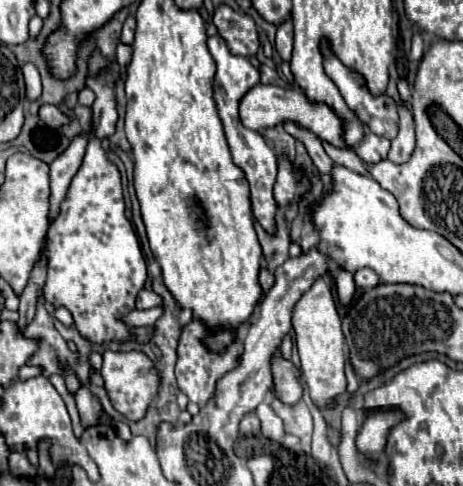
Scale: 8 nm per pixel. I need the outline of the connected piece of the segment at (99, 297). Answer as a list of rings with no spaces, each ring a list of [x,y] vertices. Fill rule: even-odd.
[[[92,136],[92,146],[86,148],[82,166],[74,176],[68,194],[62,202],[60,216],[52,222],[48,230],[48,278],[44,286],[44,300],[52,302],[56,308],[66,306],[76,322],[76,328],[84,338],[92,344],[100,344],[106,340],[126,340],[134,334],[140,342],[150,340],[150,328],[126,328],[120,318],[134,310],[134,300],[140,288],[146,282],[146,262],[138,248],[136,234],[132,224],[124,216],[124,198],[122,198],[122,182],[118,168],[108,160],[106,152],[100,146],[100,138]]]

